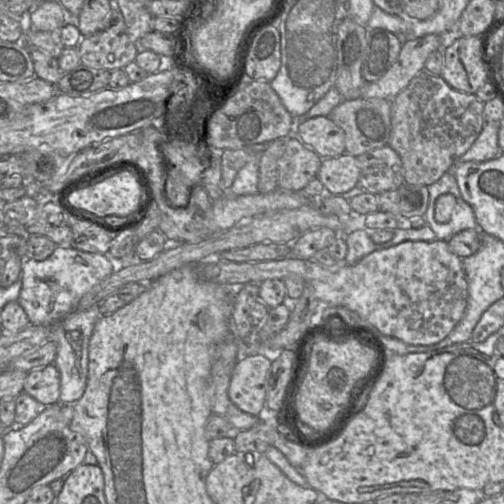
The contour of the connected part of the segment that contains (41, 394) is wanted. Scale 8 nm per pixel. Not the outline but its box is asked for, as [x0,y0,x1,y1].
[23,364,60,405]

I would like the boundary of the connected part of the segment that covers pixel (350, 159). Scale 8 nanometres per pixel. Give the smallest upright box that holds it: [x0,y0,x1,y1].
[317,153,360,195]

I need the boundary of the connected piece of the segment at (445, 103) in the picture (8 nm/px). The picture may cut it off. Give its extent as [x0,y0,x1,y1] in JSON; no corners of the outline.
[388,69,485,186]

